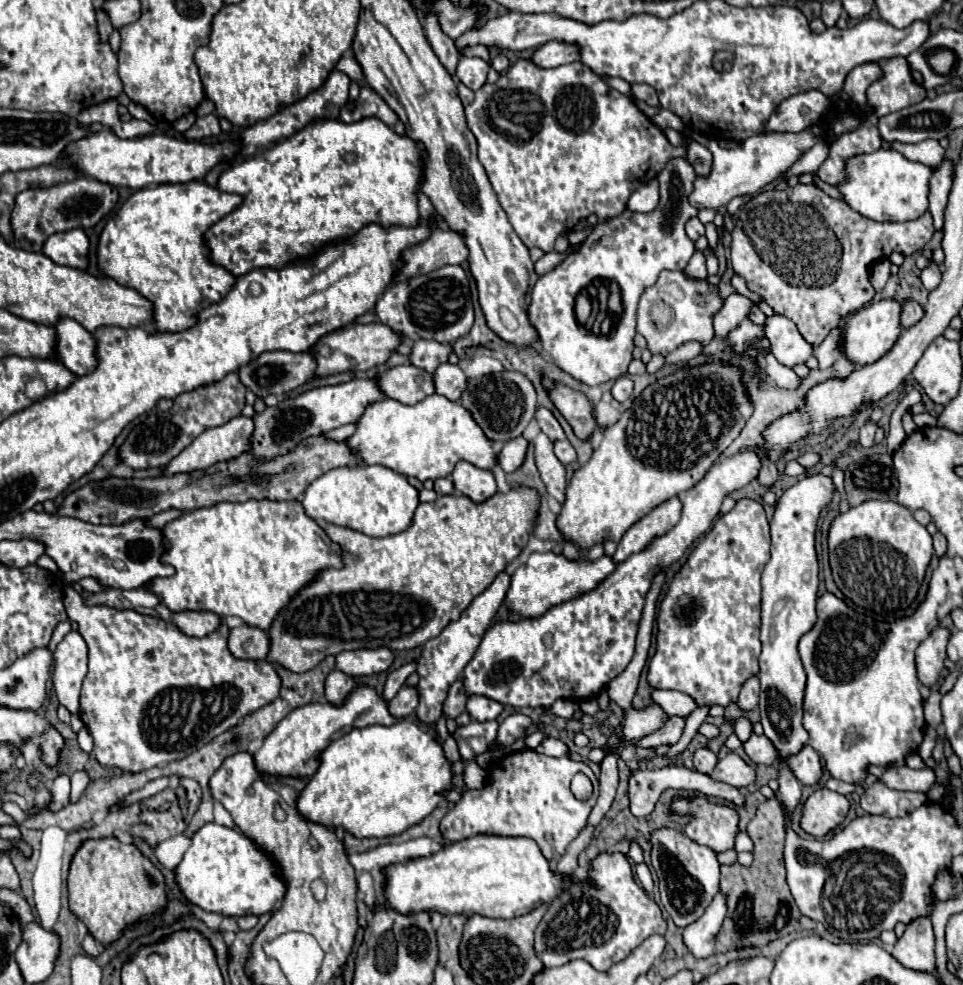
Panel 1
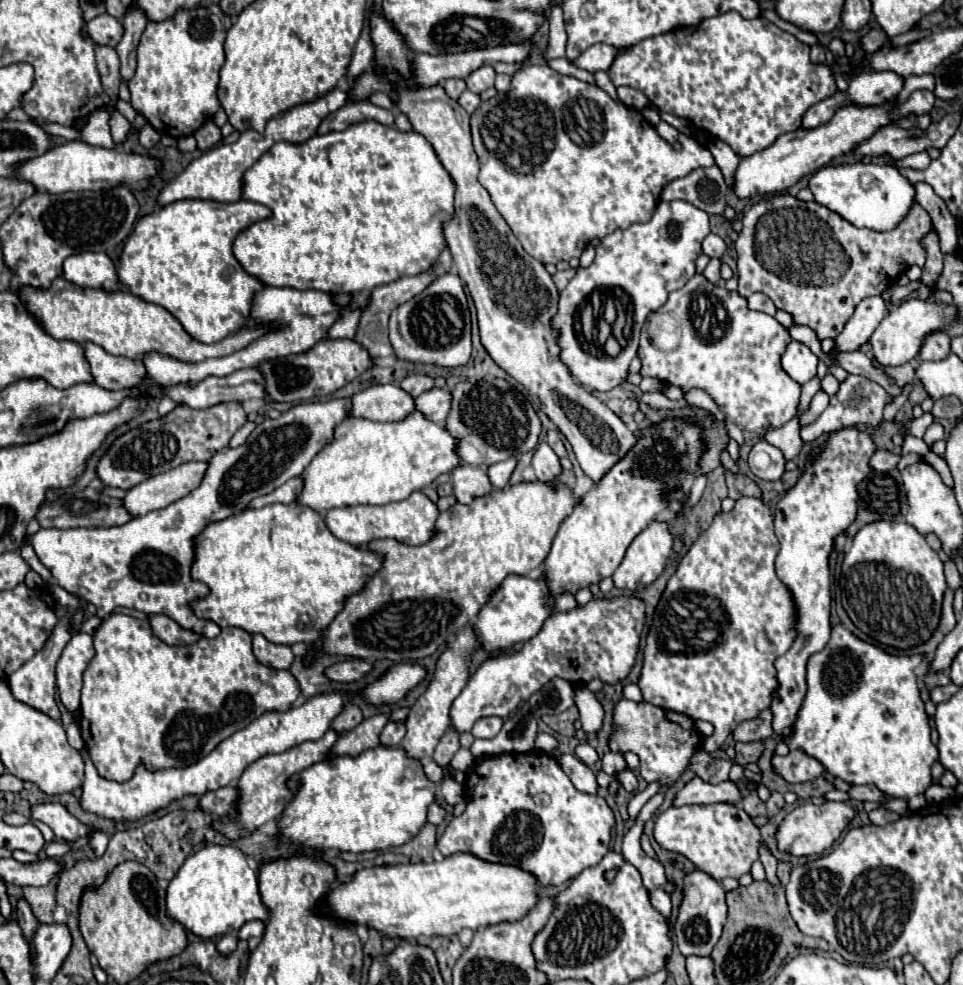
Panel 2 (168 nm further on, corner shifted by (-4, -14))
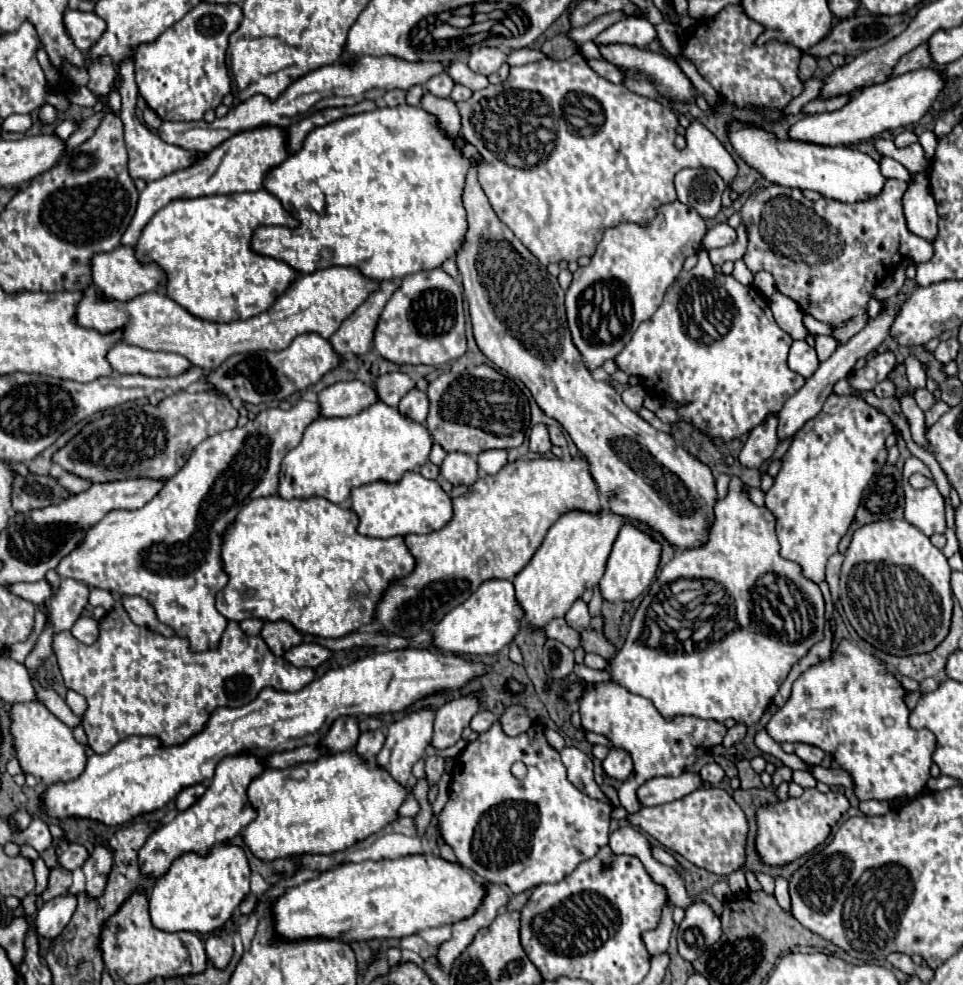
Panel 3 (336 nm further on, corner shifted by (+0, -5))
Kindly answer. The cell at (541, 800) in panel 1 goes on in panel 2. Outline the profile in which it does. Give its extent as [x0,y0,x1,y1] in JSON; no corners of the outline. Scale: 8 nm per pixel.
[437,751,615,885]

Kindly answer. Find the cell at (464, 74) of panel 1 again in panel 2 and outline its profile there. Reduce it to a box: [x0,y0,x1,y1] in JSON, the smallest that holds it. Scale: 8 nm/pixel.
[465,65,495,93]

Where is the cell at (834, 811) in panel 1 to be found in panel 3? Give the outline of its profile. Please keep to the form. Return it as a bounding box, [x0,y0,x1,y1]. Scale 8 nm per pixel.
[755,788,849,866]

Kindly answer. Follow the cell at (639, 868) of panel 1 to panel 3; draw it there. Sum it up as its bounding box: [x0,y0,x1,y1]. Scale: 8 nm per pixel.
[643,900,673,956]

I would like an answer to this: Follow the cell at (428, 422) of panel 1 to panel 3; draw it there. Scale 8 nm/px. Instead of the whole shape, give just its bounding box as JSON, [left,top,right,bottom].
[279,402,433,504]

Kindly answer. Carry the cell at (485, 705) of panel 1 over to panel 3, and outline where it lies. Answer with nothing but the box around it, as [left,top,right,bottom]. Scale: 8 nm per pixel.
[471,710,497,732]

